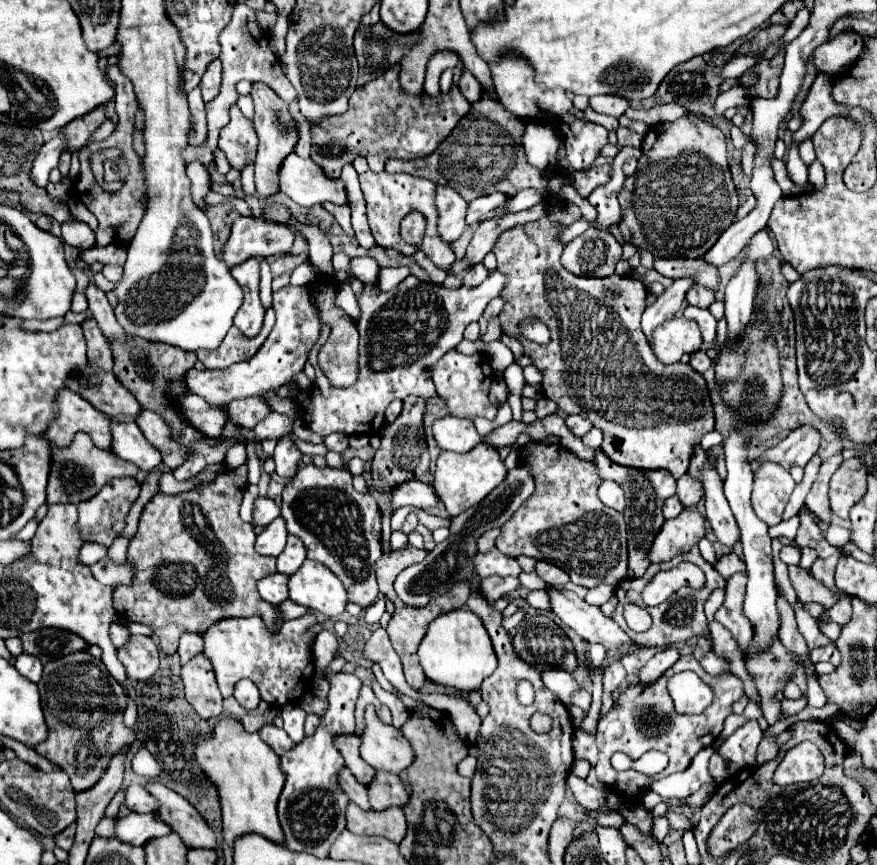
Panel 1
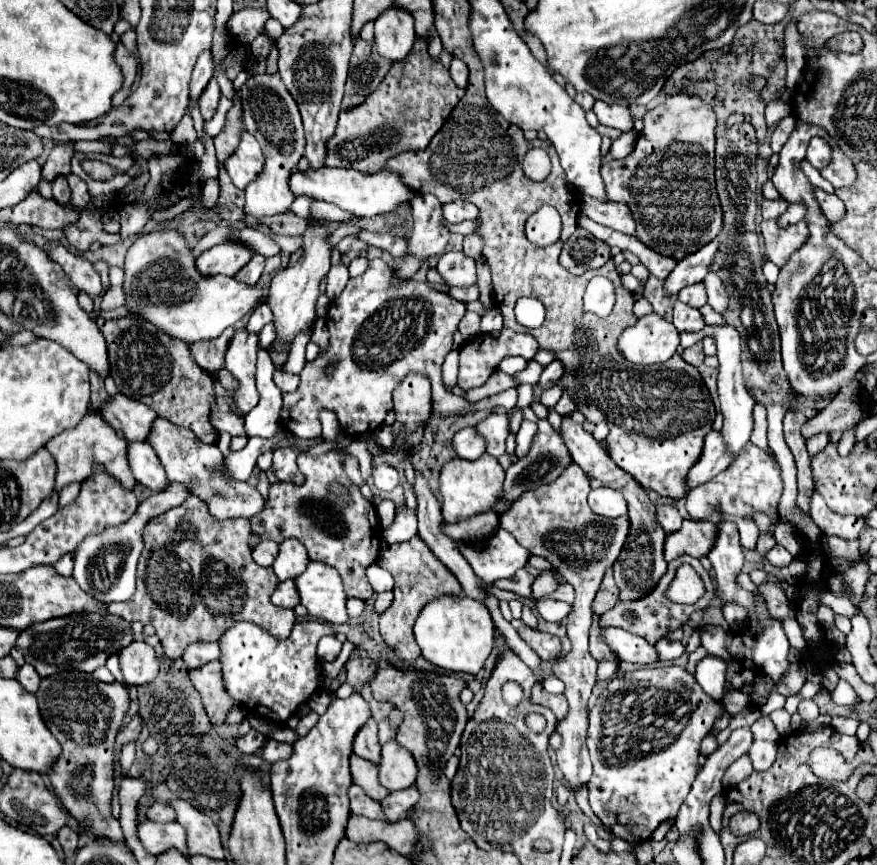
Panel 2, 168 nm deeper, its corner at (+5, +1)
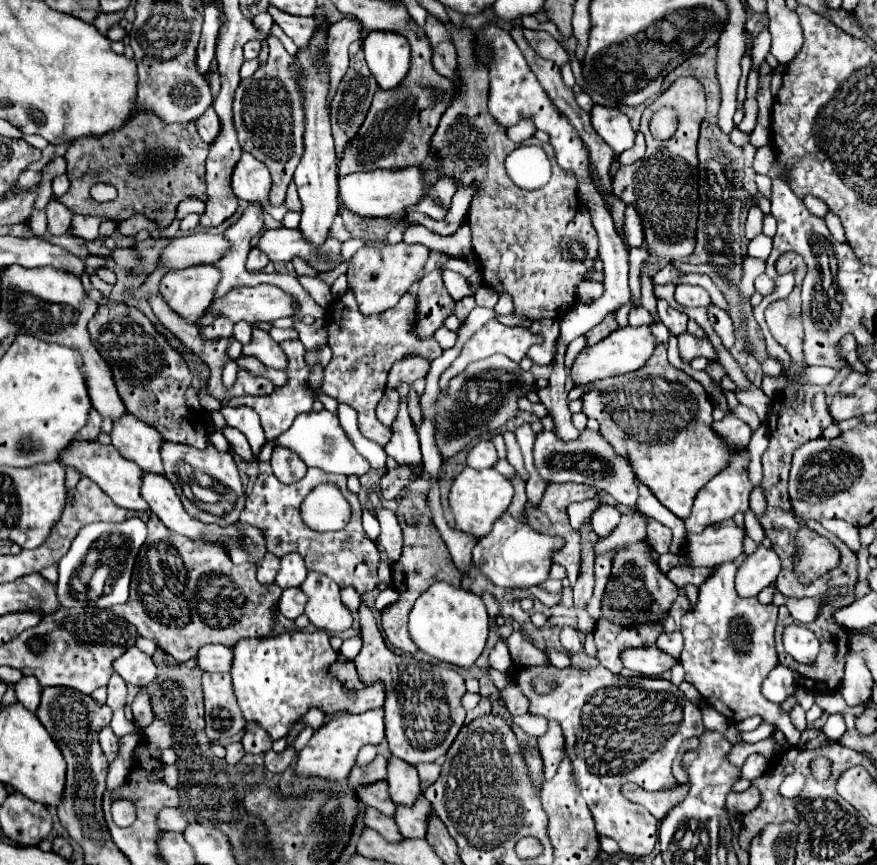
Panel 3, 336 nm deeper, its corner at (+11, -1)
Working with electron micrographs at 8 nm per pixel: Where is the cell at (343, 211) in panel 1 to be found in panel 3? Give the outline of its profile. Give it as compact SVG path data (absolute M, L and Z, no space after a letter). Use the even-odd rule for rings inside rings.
M242 152L240 162L234 166L232 172L232 190L238 198L248 200L248 202L260 202L264 204L266 212L272 214L272 218L282 220L284 214L288 212L285 203L272 208L268 204L268 192L270 192L270 172L266 164L256 160L250 152Z

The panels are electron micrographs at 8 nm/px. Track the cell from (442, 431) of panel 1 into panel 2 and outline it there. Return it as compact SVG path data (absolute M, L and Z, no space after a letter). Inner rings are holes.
M464 428L454 436L454 450L458 458L478 460L486 454L486 440L478 434L476 428Z

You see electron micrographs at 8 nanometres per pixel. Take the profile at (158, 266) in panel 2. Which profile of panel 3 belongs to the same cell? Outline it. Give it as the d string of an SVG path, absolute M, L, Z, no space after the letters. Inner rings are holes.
M244 286L244 288L232 288L232 292L212 300L210 312L216 314L216 318L226 318L230 320L232 324L236 322L270 322L270 320L276 320L276 318L282 318L282 316L292 316L294 314L294 308L292 308L292 296L288 296L284 290L280 290L278 286Z

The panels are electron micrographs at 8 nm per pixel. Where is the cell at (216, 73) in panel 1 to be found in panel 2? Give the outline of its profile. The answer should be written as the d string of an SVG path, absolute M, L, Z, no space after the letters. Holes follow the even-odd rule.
M212 78L210 84L206 86L206 90L200 96L200 110L202 110L202 118L204 120L210 120L214 116L218 100L220 100L220 88L218 88L216 78Z

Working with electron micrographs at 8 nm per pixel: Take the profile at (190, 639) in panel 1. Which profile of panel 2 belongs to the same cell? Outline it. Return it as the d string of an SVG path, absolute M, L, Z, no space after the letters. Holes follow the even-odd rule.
M196 642L194 646L186 648L182 658L190 668L198 668L198 666L204 666L206 662L218 660L220 658L220 646L218 646L218 642Z

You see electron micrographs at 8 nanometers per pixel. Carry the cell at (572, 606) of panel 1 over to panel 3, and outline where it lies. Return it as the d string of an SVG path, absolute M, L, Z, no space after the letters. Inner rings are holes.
M628 648L628 652L622 652L622 664L624 668L632 670L636 676L650 676L658 678L662 672L670 670L676 660L662 652L660 648Z

